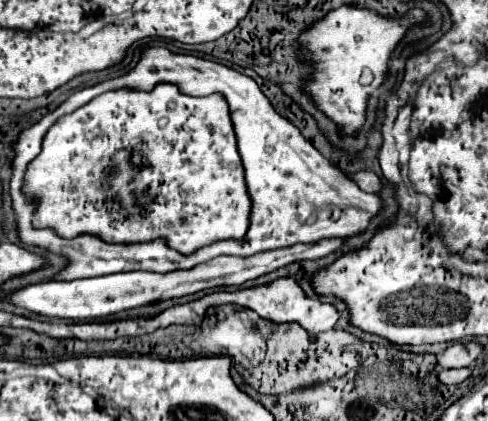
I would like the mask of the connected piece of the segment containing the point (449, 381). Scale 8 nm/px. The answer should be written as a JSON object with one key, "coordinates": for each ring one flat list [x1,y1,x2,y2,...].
{"coordinates":[[439,369,437,371,437,381,443,383,443,385,457,385,457,383,463,383,467,377,469,377,471,369]]}

